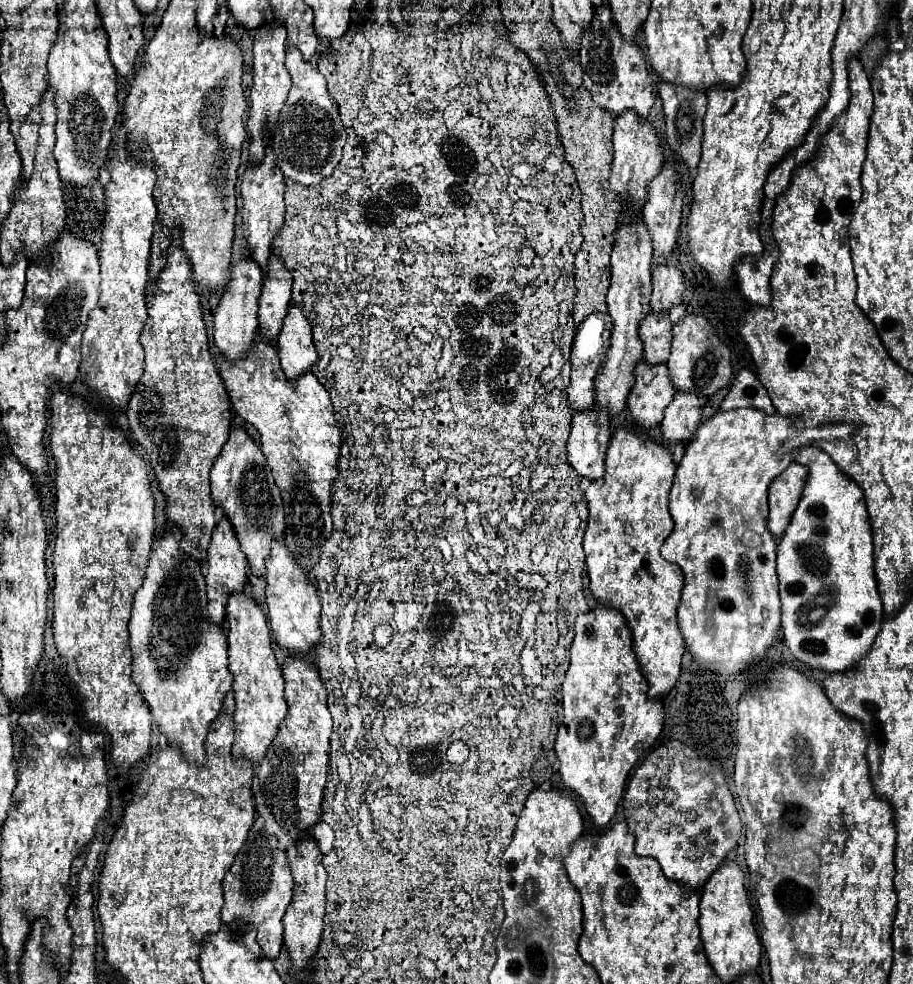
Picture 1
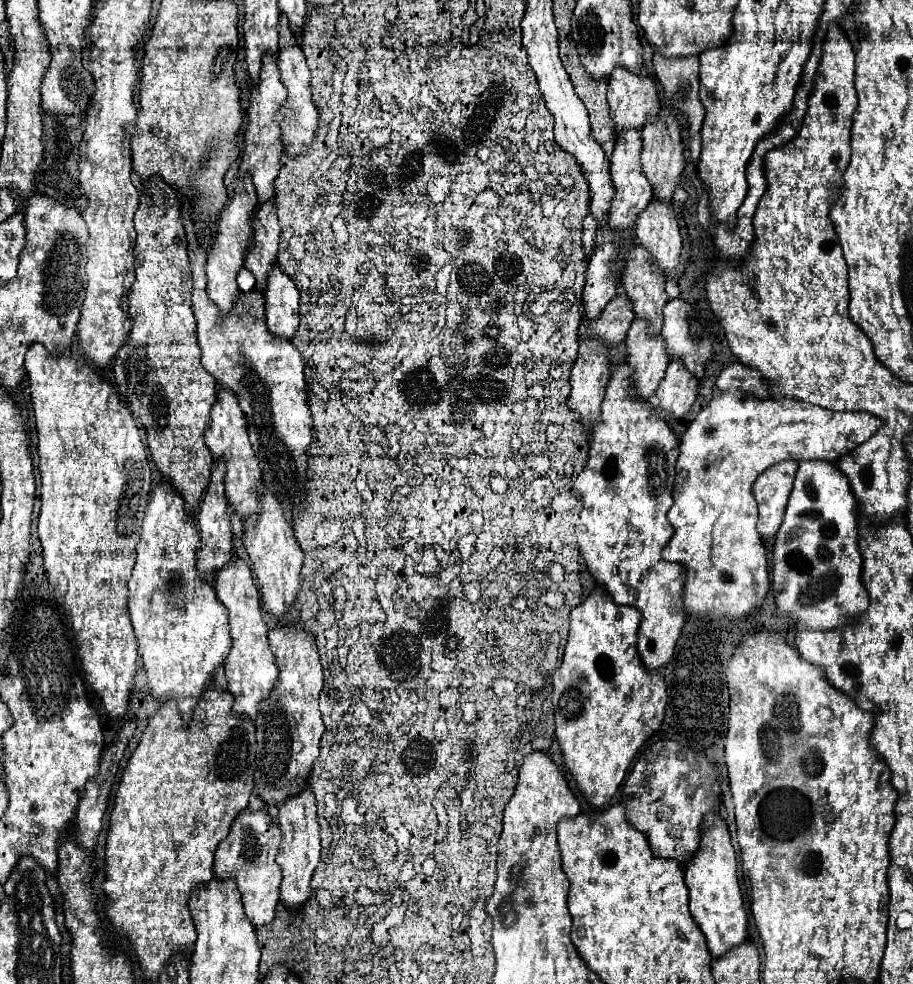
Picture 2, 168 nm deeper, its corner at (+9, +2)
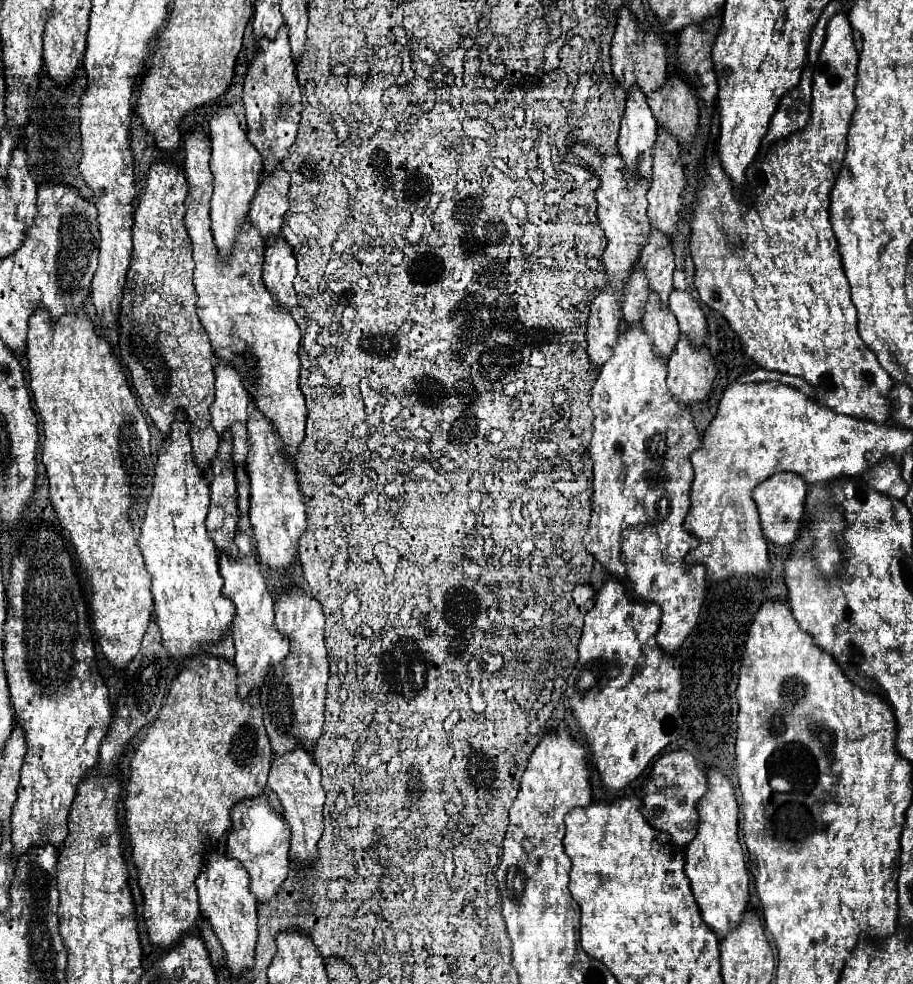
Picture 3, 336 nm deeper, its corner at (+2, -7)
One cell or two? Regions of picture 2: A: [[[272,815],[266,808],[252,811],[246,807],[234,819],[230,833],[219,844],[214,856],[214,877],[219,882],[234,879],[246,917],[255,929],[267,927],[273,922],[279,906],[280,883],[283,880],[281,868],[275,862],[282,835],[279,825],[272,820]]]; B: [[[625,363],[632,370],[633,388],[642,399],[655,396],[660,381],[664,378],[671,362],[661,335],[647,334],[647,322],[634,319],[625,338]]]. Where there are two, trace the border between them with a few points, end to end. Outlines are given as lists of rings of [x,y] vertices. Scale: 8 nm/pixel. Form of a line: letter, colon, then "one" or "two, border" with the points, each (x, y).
A: one
B: one

